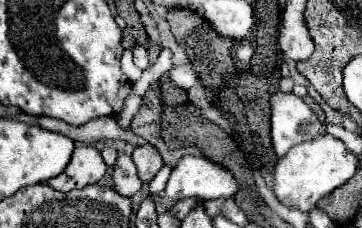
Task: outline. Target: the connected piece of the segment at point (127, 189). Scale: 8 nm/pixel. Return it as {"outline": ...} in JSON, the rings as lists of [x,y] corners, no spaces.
{"outline":[[[120,153],[116,169],[112,171],[112,177],[116,183],[116,191],[124,197],[134,197],[142,189],[142,181],[136,175],[136,167],[134,167],[130,155]]]}

